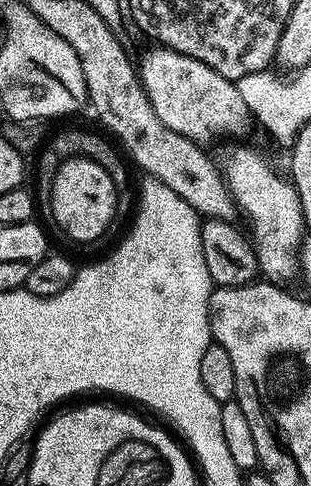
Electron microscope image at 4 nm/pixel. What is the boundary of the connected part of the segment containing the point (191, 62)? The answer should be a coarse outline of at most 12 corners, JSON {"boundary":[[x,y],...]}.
{"boundary":[[156,47],[139,62],[154,115],[197,143],[247,131],[233,82]]}

